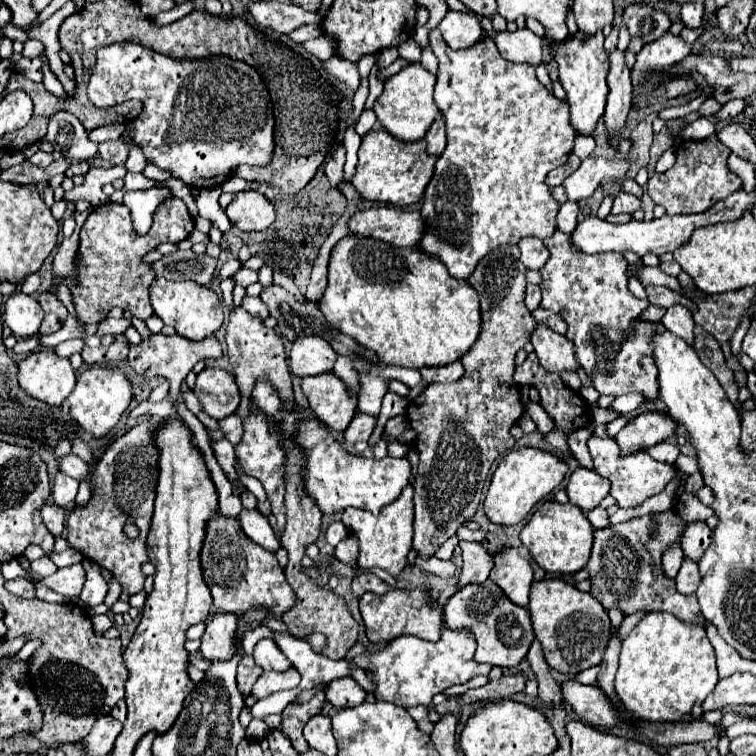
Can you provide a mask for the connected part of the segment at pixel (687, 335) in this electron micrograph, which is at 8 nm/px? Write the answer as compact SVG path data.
M673 305L667 309L665 317L661 319L661 323L665 325L665 329L669 331L675 331L675 335L683 337L689 345L693 345L693 315L687 307L683 305Z

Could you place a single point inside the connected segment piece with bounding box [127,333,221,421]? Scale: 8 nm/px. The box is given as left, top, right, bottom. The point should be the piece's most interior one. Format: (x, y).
(173, 357)

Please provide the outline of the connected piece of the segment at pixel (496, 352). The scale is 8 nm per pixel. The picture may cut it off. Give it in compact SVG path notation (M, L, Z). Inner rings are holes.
M503 245L485 255L469 283L479 293L483 329L475 347L463 355L465 377L443 385L429 383L409 407L409 425L417 431L419 453L415 489L415 537L417 557L429 559L455 535L457 527L475 515L481 501L485 477L493 461L511 451L515 439L509 429L519 421L525 407L519 401L519 387L513 383L515 355L531 341L537 323L523 305L525 265L519 261L517 245Z

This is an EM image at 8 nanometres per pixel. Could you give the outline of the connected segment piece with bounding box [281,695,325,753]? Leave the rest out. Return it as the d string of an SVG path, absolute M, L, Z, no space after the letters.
M315 695L309 703L301 703L301 705L293 703L293 705L285 707L285 711L281 713L281 717L283 717L281 729L287 733L287 737L291 739L293 747L299 753L305 753L309 749L309 745L307 745L307 741L303 737L303 727L313 715L317 715L321 711L323 699L325 699L325 695Z

